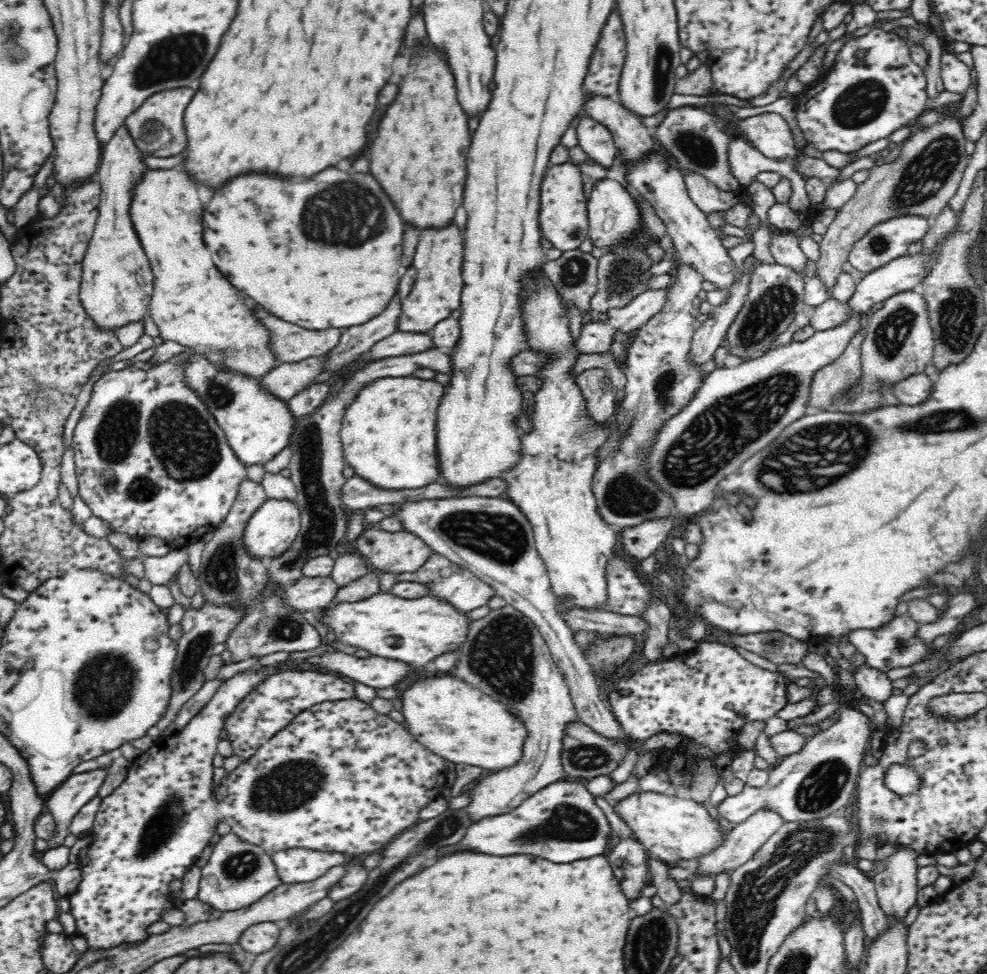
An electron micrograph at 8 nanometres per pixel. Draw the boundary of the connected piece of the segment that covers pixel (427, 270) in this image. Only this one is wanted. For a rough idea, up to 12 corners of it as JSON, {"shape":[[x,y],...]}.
{"shape":[[463,230],[419,234],[398,330],[431,332],[459,308]]}

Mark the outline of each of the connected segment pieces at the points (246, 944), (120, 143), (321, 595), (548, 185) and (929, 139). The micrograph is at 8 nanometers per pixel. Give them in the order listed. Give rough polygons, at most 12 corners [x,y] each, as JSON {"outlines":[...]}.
{"outlines":[[[280,923],[253,924],[240,935],[240,947],[255,955],[276,946]],[[105,143],[79,295],[95,332],[149,314],[155,276],[128,211],[147,168]],[[303,576],[283,604],[300,613],[324,610],[338,587],[331,576]],[[578,165],[547,168],[540,228],[558,250],[588,239]],[[961,122],[913,129],[819,243],[832,290],[854,243],[904,215],[936,218],[969,163]]]}

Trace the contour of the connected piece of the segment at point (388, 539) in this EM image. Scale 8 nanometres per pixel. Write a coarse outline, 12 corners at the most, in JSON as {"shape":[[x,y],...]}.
{"shape":[[365,530],[356,550],[379,575],[416,572],[433,550],[404,531]]}

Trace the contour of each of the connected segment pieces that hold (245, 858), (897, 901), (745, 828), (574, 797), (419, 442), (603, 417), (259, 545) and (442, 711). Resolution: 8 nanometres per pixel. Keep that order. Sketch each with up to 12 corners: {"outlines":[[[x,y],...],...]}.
{"outlines":[[[232,832],[201,868],[197,898],[224,912],[280,884],[271,855]],[[896,851],[873,877],[878,904],[902,923],[916,905],[916,853]],[[758,811],[729,832],[692,876],[730,873],[750,860],[780,827]],[[556,781],[474,821],[448,852],[568,864],[613,835],[594,795]],[[376,379],[346,409],[346,465],[374,487],[440,479],[444,385]],[[603,368],[575,380],[586,417],[606,427],[616,414],[616,389]],[[269,499],[250,518],[244,544],[266,561],[294,543],[296,502]],[[435,675],[402,692],[405,724],[454,764],[520,762],[506,704]]]}

